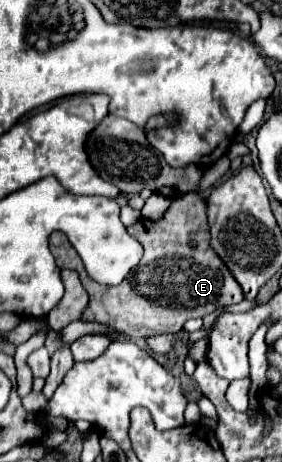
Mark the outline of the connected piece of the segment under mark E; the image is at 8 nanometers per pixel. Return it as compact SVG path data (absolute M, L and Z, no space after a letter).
M197 193L175 197L159 221L141 219L127 227L127 231L143 245L145 255L137 269L133 269L119 285L99 285L97 281L91 281L69 239L59 231L51 235L49 247L59 267L75 269L89 293L89 307L85 309L83 319L113 325L125 337L151 337L161 331L179 333L187 319L205 317L225 305L243 301L239 283L223 261L209 249L205 201Z

